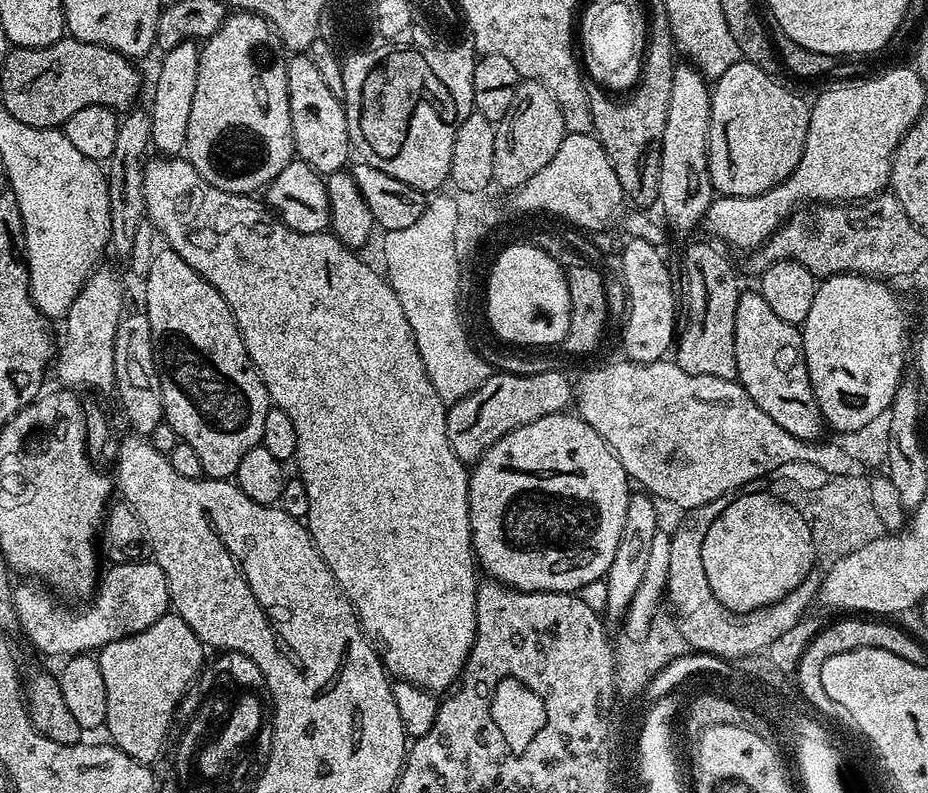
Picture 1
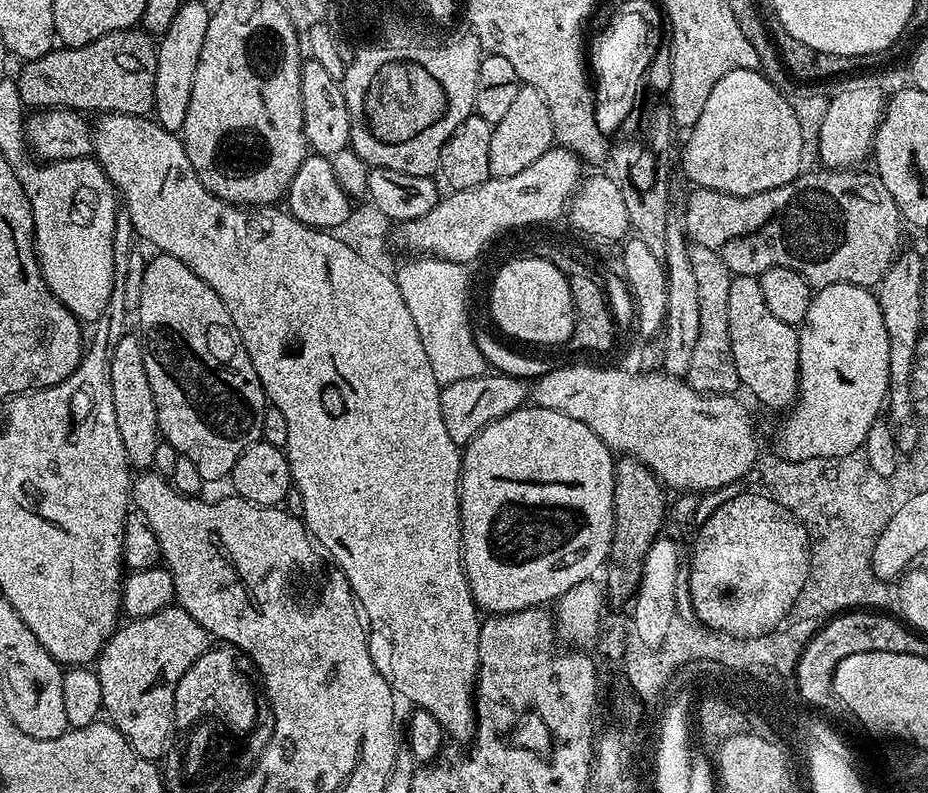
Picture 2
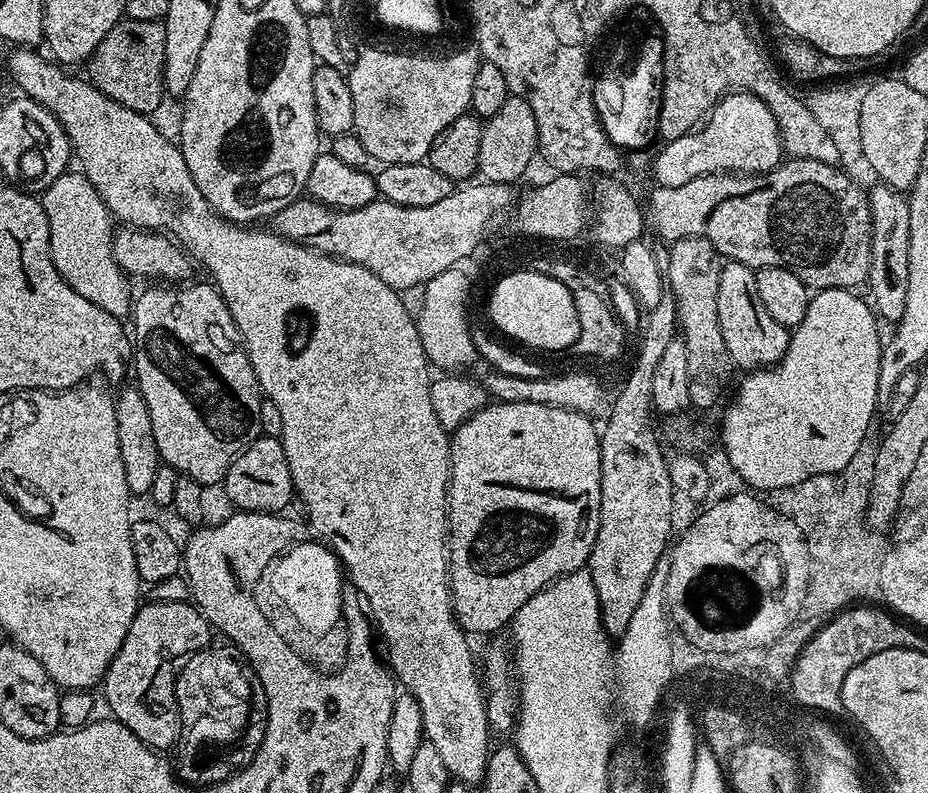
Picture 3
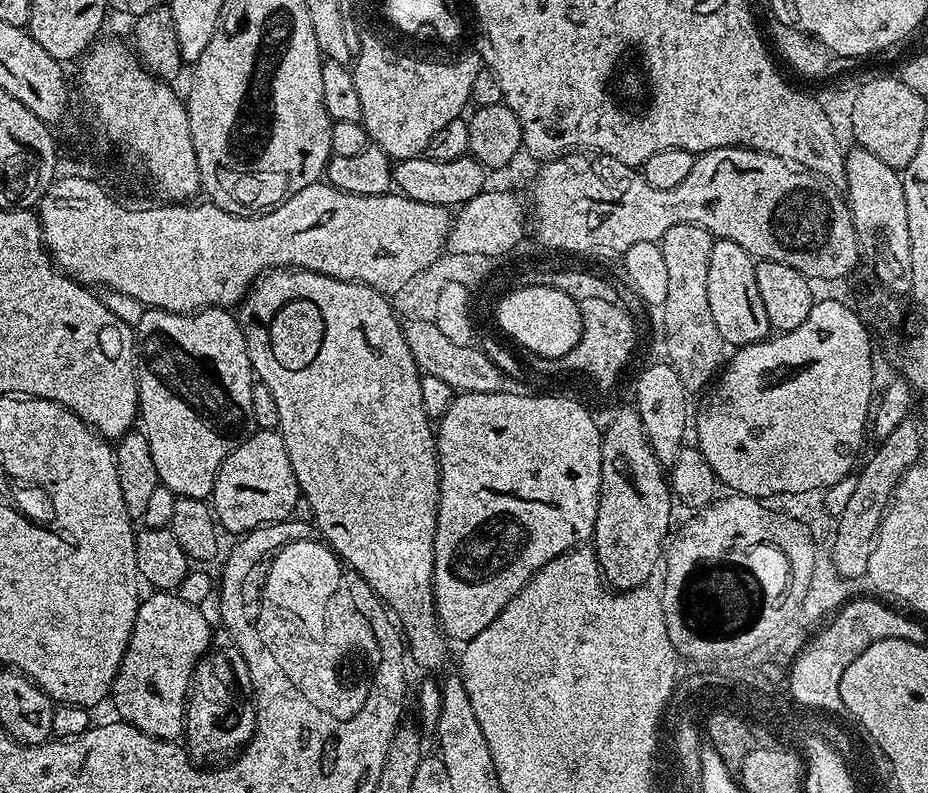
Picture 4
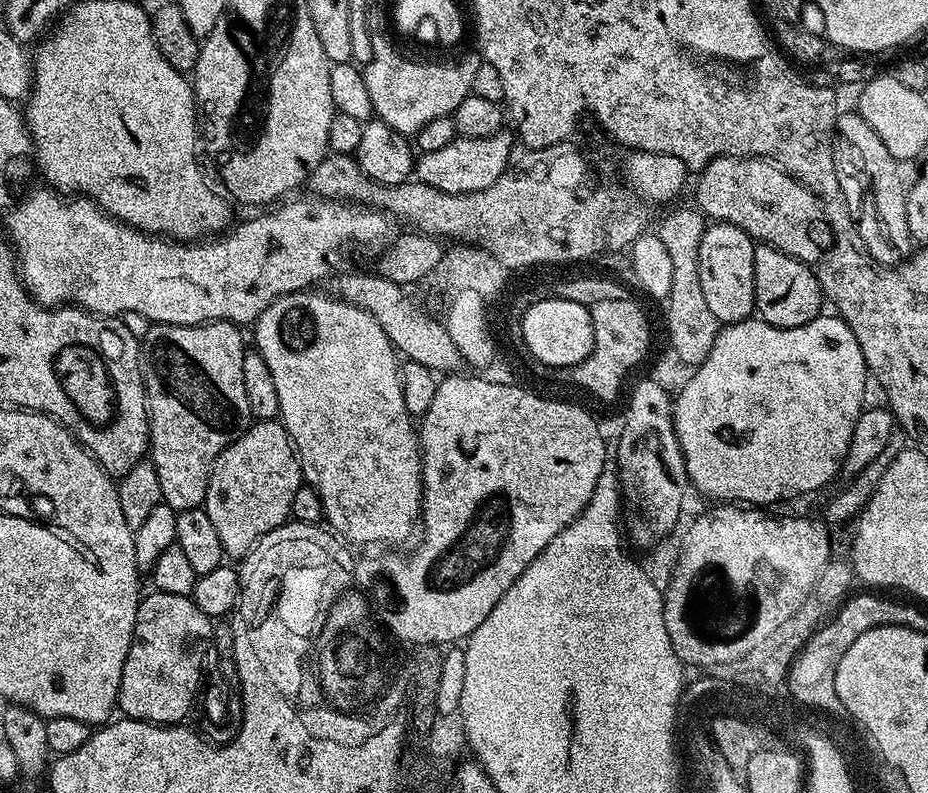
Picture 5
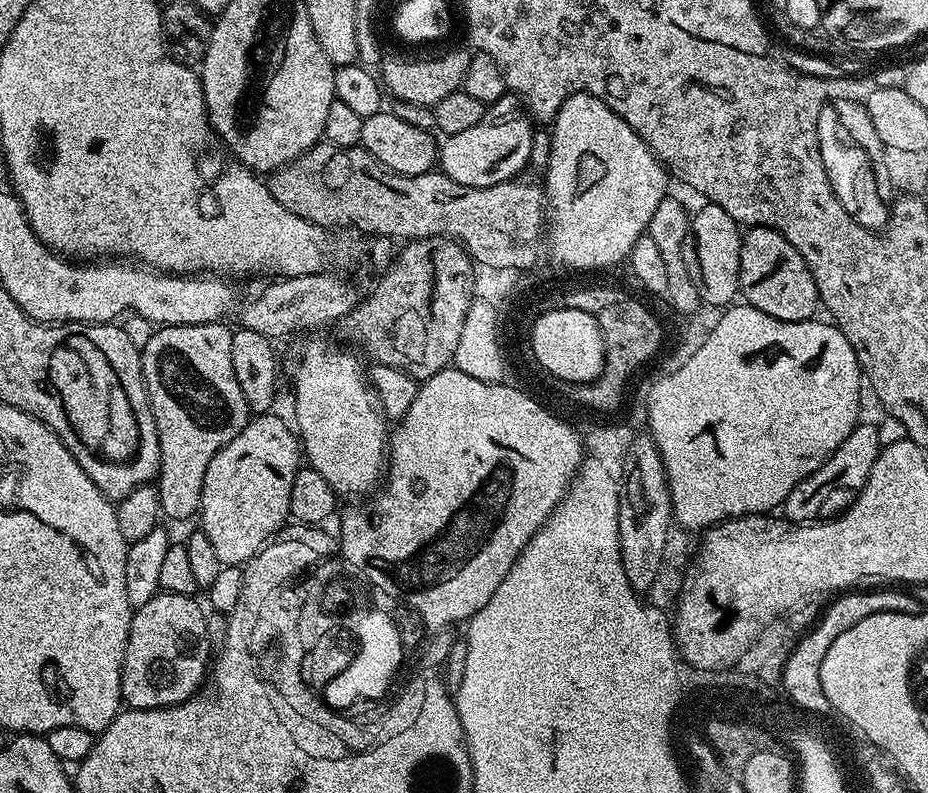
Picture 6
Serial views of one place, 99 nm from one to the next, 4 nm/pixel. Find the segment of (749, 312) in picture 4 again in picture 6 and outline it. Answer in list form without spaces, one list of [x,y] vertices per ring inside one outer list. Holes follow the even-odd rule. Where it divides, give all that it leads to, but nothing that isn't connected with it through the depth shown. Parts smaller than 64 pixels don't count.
[[[711,202],[705,205],[705,208],[691,213],[690,235],[684,243],[684,261],[701,301],[720,310],[731,305],[740,292],[742,228],[734,218],[730,218],[730,214],[726,214],[726,210],[722,210],[722,206]]]

